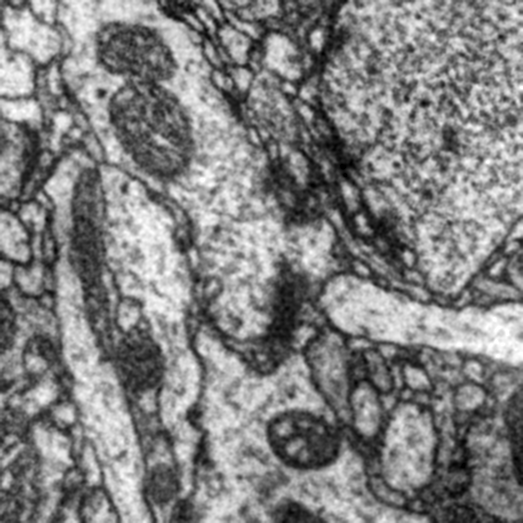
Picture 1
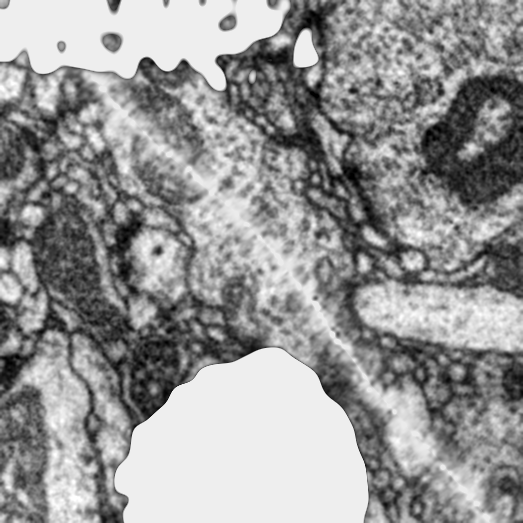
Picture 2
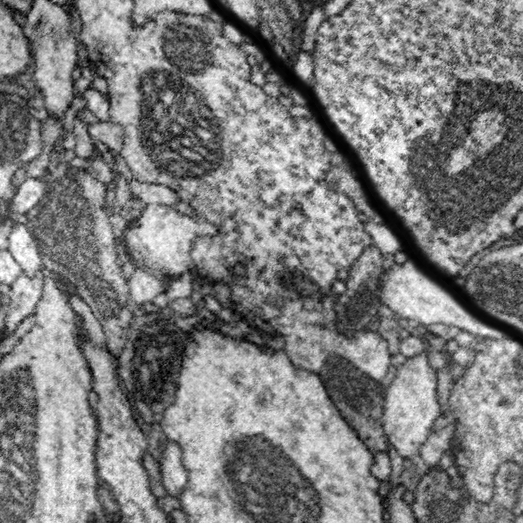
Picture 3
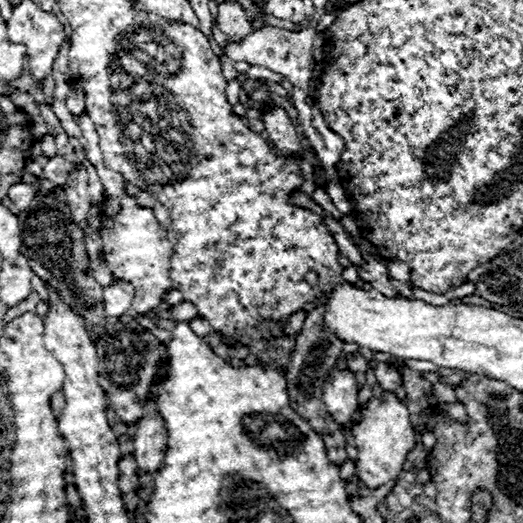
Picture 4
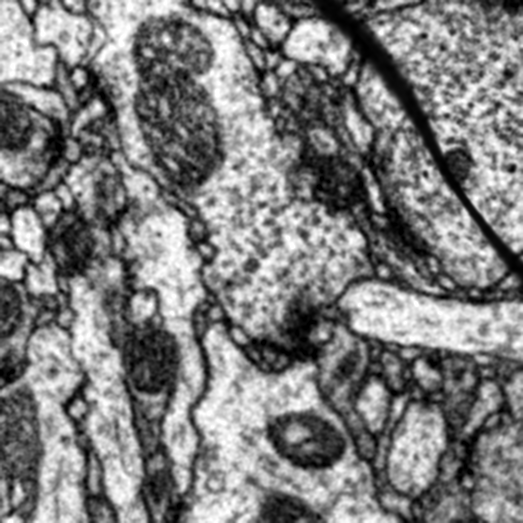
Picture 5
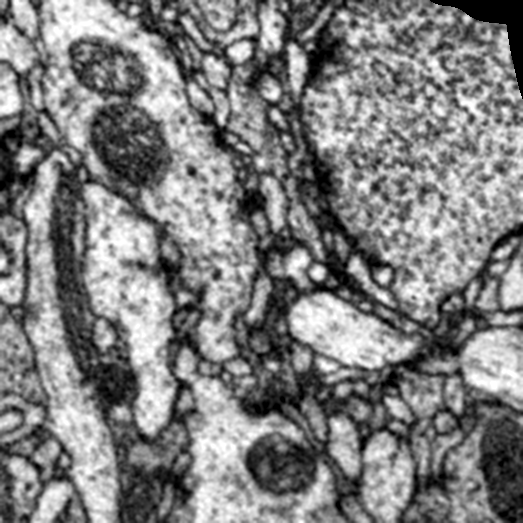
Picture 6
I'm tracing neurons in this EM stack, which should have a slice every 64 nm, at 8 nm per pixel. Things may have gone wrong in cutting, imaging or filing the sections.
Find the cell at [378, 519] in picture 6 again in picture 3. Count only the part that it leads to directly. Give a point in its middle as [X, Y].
[410, 404]

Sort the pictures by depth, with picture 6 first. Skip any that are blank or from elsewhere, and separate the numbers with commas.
6, 1, 5, 4, 2, 3

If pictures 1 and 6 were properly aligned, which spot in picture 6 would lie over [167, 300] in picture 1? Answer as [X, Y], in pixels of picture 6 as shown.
[145, 321]

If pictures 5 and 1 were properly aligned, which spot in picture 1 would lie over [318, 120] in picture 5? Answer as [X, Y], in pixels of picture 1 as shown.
[285, 126]

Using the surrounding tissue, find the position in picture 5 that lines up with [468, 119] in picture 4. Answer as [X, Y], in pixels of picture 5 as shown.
[478, 135]

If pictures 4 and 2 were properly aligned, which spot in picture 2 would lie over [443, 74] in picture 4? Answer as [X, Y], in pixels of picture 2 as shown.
[441, 59]

